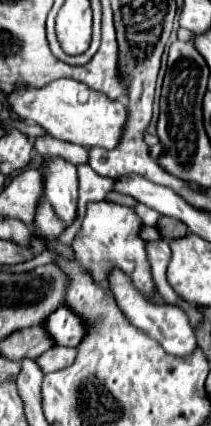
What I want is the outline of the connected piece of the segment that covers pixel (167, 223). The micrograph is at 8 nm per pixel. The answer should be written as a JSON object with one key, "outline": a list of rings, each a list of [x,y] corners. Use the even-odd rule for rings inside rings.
{"outline":[[[160,217],[158,225],[160,233],[166,237],[166,239],[180,239],[186,235],[186,225],[182,221],[176,221],[172,217]]]}

